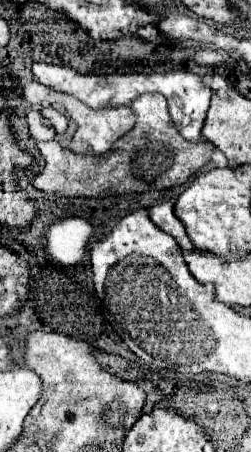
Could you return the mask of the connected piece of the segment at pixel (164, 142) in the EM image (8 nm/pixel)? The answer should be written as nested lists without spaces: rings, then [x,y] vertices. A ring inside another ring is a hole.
[[[142,94],[130,104],[130,108],[136,114],[134,128],[126,136],[122,136],[114,144],[114,148],[106,154],[100,156],[74,154],[72,150],[62,148],[56,140],[40,142],[38,148],[46,160],[46,168],[42,174],[34,178],[34,186],[38,190],[56,192],[62,196],[84,196],[84,198],[104,198],[128,192],[164,190],[184,184],[210,160],[214,144],[186,142],[178,134],[168,114],[166,98],[162,98],[162,94]]]

